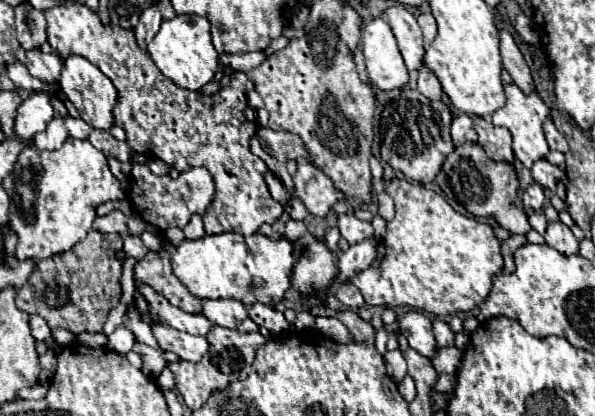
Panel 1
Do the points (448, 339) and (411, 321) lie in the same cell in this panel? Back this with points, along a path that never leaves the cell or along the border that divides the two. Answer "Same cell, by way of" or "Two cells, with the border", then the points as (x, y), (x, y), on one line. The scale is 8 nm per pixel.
Two cells, with the border (432, 318), (432, 332), (434, 333), (434, 338), (436, 339), (437, 349)

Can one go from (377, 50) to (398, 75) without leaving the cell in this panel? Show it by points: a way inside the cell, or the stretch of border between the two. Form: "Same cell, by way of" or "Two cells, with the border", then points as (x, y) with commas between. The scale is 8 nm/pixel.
Same cell, by way of (385, 63)

